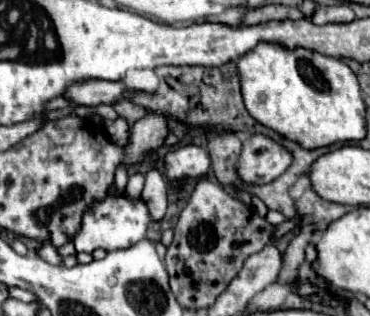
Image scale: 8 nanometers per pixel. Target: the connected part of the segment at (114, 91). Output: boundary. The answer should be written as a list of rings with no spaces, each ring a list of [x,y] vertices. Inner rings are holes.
[[[90,79],[90,83],[74,83],[74,87],[66,89],[64,99],[68,99],[74,105],[88,105],[98,107],[102,103],[114,103],[126,95],[124,83],[112,83],[104,79]]]

